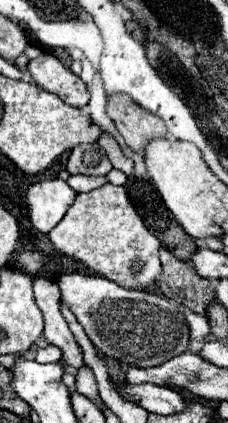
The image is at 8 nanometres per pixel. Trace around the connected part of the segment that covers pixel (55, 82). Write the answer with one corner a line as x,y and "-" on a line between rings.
44,52
38,58
34,58
28,64
28,72
40,88
56,94
60,100
64,100
70,106
82,108
90,100
86,84
80,80
80,76
64,68
62,62
52,54

